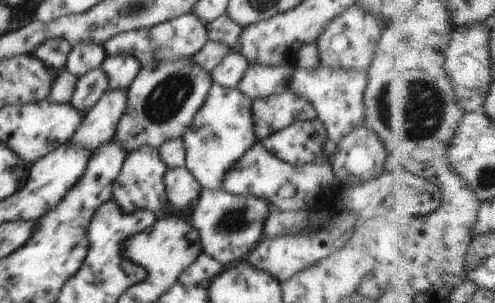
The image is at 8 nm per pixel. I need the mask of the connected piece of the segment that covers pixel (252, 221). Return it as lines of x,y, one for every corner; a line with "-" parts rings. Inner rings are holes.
223,189
202,190
194,208
202,250
224,266
240,262
262,240
263,223
272,210
267,201
252,196
234,195

